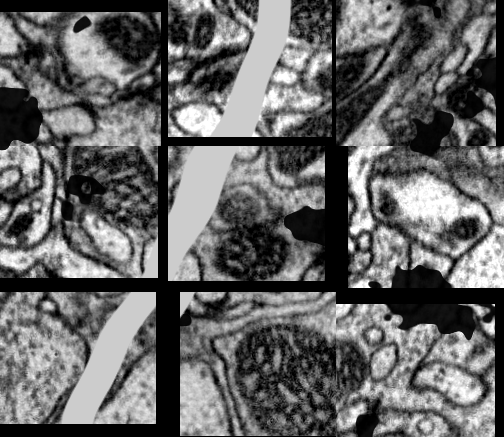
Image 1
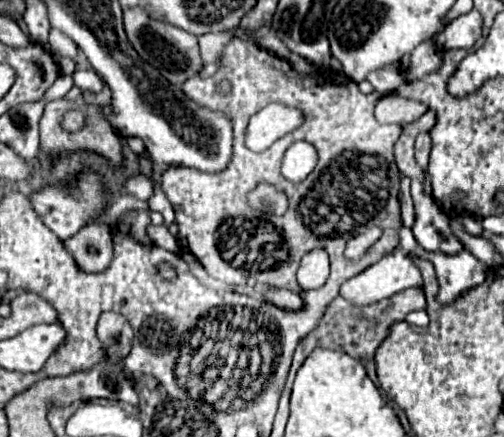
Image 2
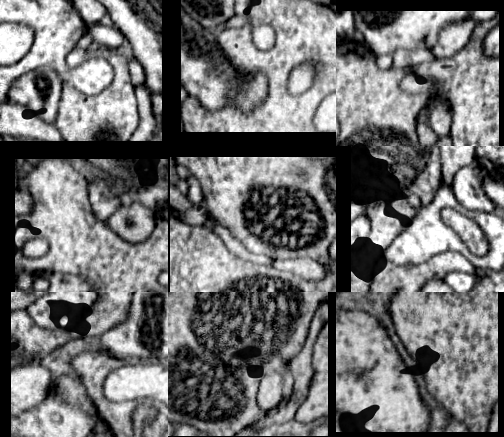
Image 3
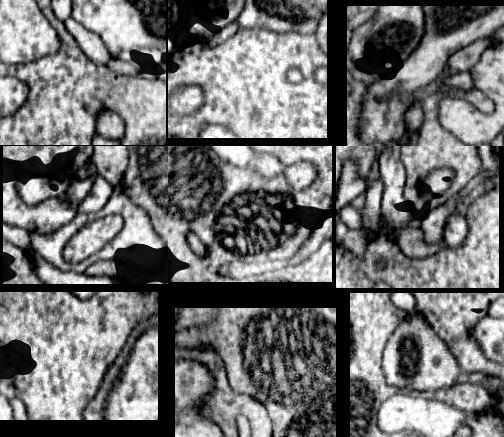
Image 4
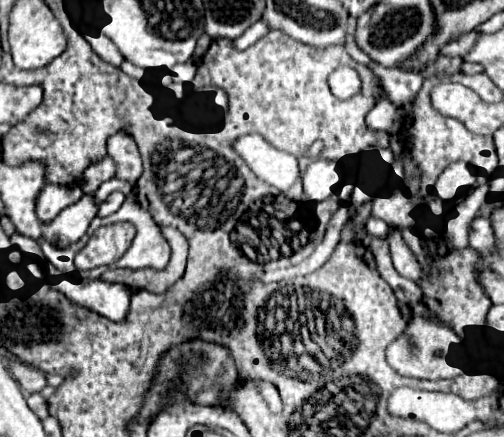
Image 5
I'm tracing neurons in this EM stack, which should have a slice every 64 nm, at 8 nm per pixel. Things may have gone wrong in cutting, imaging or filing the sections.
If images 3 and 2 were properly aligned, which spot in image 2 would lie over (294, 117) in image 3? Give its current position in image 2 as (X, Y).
(253, 169)

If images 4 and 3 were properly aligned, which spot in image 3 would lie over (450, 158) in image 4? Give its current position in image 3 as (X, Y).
(86, 121)

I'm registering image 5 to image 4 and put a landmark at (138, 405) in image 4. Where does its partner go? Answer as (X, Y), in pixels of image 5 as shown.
(167, 421)

